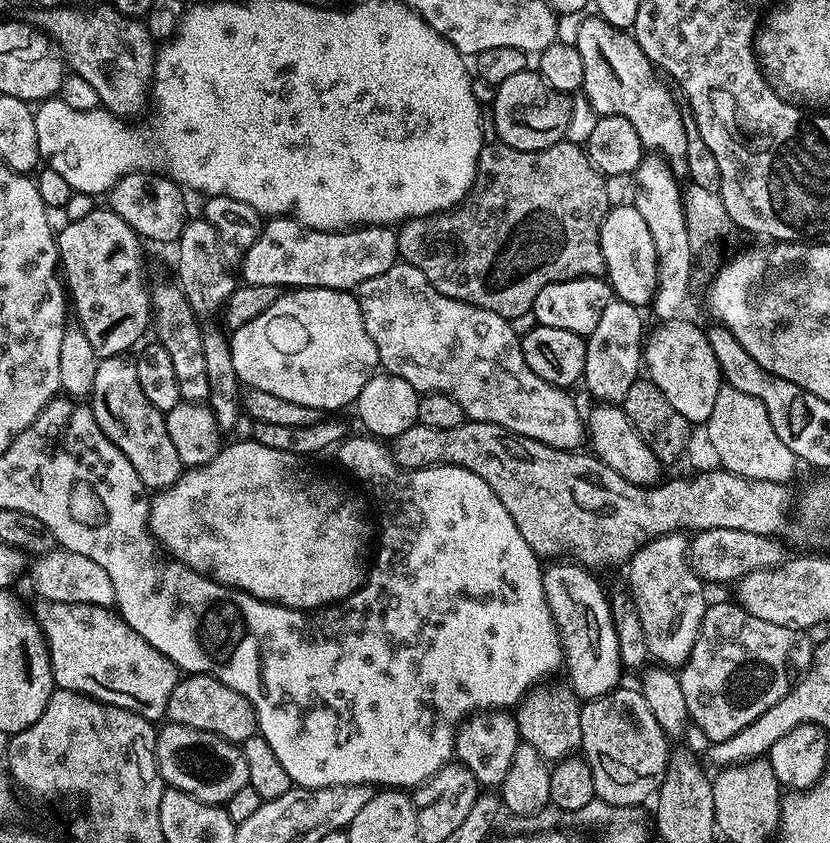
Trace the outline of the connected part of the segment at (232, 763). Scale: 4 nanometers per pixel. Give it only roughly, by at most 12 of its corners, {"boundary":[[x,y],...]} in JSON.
{"boundary":[[171,722],[156,734],[167,787],[224,806],[248,784],[241,745]]}

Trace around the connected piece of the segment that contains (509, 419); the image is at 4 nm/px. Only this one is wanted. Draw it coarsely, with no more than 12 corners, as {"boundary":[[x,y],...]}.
{"boundary":[[397,262],[359,286],[385,373],[576,450],[586,424],[498,314]]}

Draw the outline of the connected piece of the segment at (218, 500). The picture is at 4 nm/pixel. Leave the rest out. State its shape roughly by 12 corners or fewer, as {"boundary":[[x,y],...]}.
{"boundary":[[256,440],[150,500],[177,559],[315,610],[366,579],[356,496]]}

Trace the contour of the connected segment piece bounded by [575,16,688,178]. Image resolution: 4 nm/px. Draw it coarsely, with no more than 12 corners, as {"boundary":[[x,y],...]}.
{"boundary":[[581,19],[582,96],[687,177],[680,104],[627,31]]}

